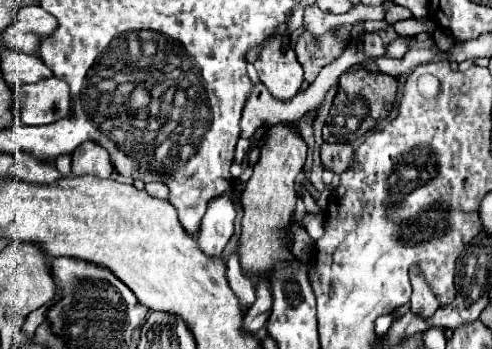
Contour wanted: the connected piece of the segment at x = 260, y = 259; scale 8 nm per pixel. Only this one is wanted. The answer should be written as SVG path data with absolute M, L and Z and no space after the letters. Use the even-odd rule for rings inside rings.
M275 124L269 126L267 140L261 148L261 158L255 164L253 176L245 184L241 206L243 206L243 220L241 220L241 236L239 236L239 258L245 274L249 276L267 276L273 266L281 260L291 256L289 250L289 226L295 212L297 192L295 180L297 174L303 170L307 156L305 140L297 138L289 124Z

